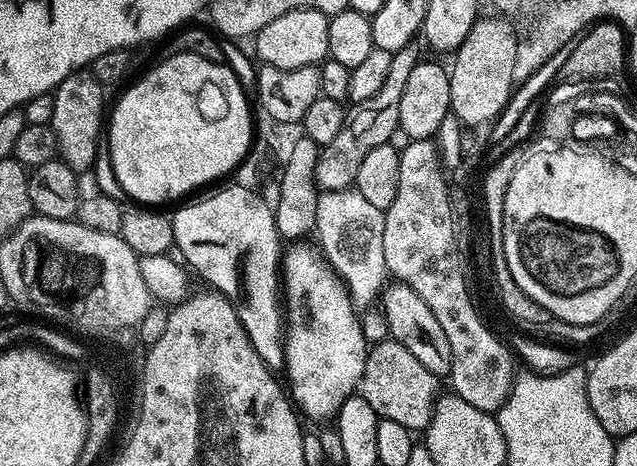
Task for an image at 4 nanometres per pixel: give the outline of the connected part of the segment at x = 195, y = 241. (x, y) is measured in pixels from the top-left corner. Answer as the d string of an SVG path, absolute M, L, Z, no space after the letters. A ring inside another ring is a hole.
M236 183L229 185L209 194L208 197L201 198L200 201L193 202L192 205L183 203L178 206L178 210L183 213L183 221L171 217L171 226L173 231L183 229L183 241L175 241L174 248L183 253L182 260L192 270L195 268L208 281L210 288L229 298L237 311L238 319L245 327L246 334L249 335L250 342L253 343L254 350L261 355L263 362L272 369L282 368L283 315L279 282L281 238L275 225L274 210L269 203L267 205L260 192L243 188Z

